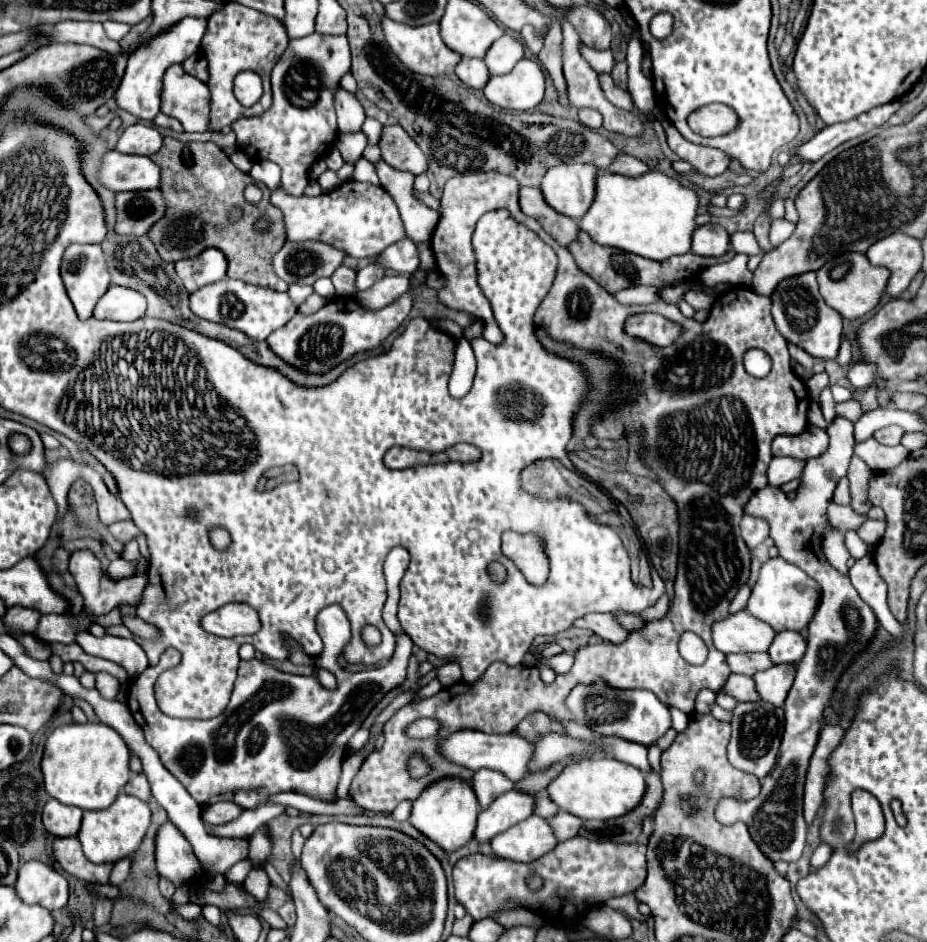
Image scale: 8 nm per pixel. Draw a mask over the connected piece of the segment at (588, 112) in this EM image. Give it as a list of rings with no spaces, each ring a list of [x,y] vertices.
[[[579,109],[579,121],[589,129],[601,129],[603,117],[595,109]]]

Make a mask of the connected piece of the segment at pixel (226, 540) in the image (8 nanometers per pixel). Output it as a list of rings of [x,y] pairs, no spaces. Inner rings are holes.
[[[213,527],[213,529],[209,529],[209,537],[211,537],[215,549],[225,549],[225,547],[231,545],[231,537],[229,537],[229,533],[227,533],[223,527]]]

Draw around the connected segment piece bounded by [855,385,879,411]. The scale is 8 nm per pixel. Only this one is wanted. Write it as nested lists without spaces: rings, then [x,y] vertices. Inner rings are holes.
[[[871,385],[867,391],[863,391],[863,393],[857,393],[857,399],[855,399],[855,401],[859,401],[859,403],[861,403],[863,411],[869,411],[869,409],[875,409],[875,407],[879,407],[879,405],[877,405],[877,399],[875,399],[875,395],[877,395],[877,389],[875,389],[875,385]]]

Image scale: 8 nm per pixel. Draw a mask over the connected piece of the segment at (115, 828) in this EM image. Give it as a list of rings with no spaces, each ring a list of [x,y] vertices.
[[[119,793],[119,797],[115,799],[115,803],[111,807],[101,809],[101,811],[85,811],[77,837],[83,845],[83,853],[89,861],[115,863],[123,857],[131,857],[139,849],[149,825],[151,825],[149,805],[137,797],[129,797],[127,793]]]

